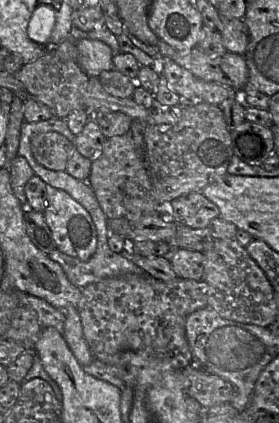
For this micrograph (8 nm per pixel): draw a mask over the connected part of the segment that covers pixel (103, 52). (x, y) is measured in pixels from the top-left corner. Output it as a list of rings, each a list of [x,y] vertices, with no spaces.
[[[81,39],[76,42],[77,63],[90,77],[98,77],[102,72],[114,68],[114,52],[104,42],[96,39]]]

